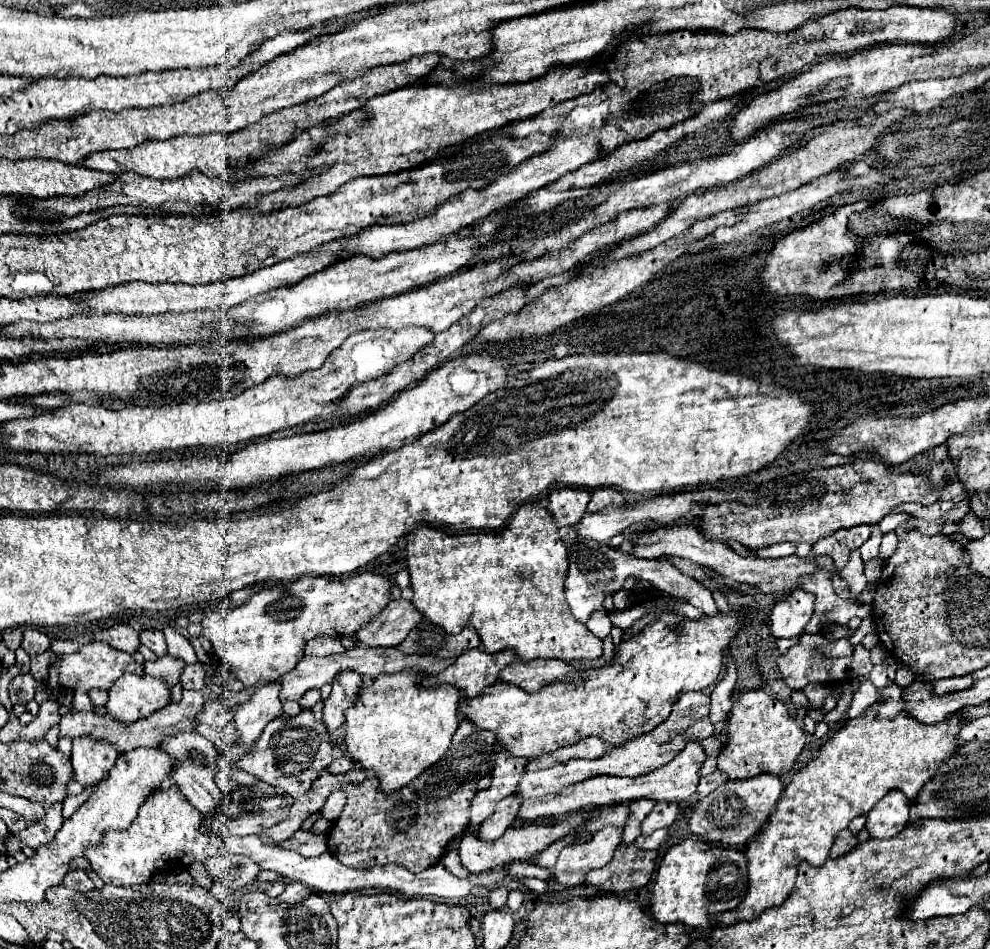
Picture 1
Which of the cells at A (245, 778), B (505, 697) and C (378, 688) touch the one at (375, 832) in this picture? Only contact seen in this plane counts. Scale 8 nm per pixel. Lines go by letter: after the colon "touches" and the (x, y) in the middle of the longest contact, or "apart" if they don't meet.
A: apart
B: touches (483, 729)
C: touches (419, 773)

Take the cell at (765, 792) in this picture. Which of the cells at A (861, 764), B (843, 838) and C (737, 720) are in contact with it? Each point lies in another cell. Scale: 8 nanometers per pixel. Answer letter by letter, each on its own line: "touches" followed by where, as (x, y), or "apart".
A: touches (768, 818)
B: apart
C: touches (757, 776)

